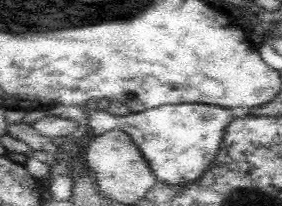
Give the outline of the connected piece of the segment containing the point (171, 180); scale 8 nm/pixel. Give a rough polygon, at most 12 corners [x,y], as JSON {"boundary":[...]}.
{"boundary":[[164,104],[125,117],[82,106],[88,130],[123,130],[157,182],[206,172],[236,112]]}

